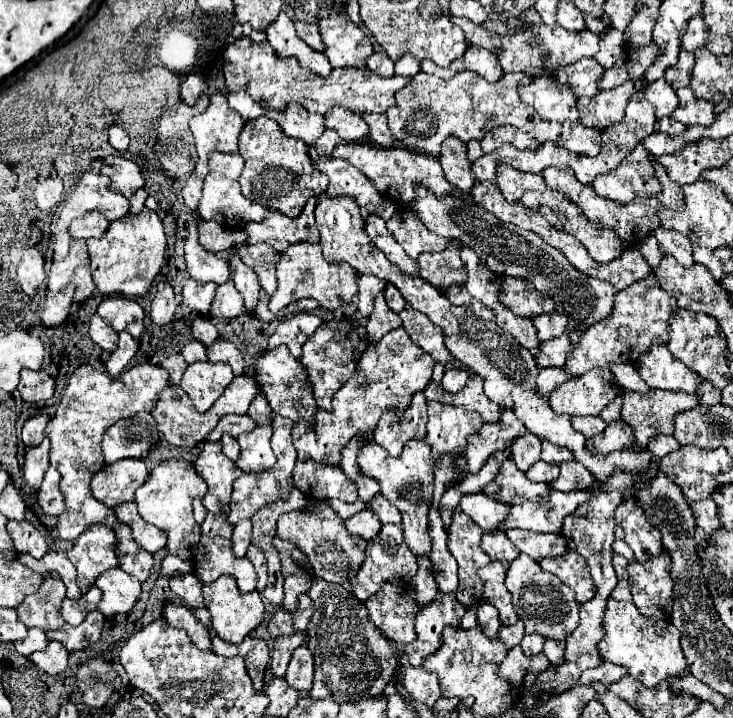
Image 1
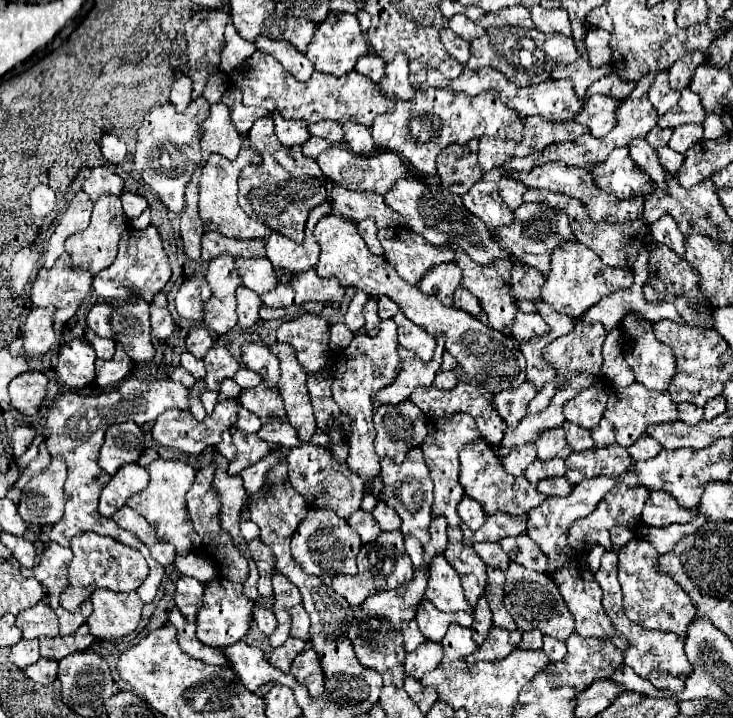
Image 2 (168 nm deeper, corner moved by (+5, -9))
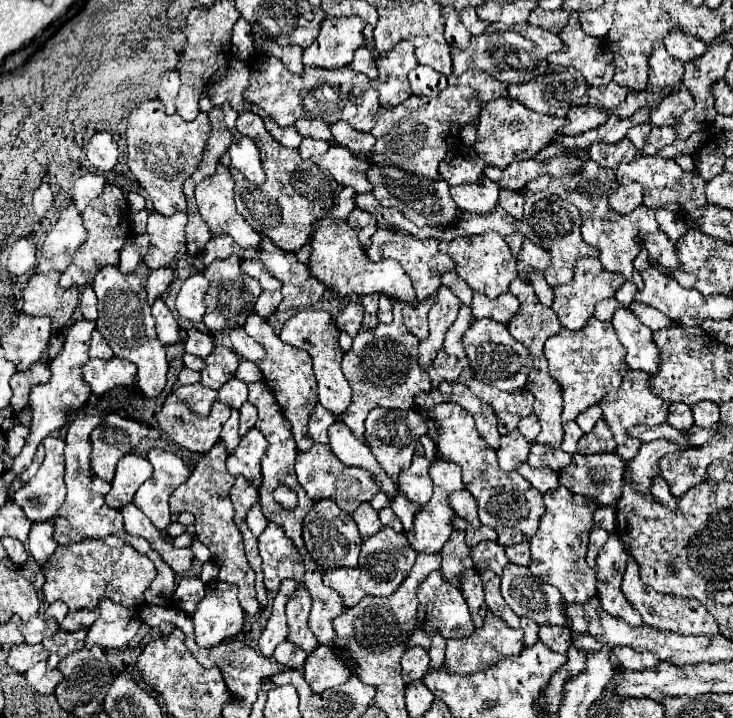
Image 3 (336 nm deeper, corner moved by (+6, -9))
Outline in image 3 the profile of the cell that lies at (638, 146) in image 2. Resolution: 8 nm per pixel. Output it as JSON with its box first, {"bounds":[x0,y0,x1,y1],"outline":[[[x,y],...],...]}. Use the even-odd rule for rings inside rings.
{"bounds":[627,124,651,150],"outline":[[[641,124],[641,126],[635,126],[635,128],[631,128],[631,130],[627,132],[627,138],[633,142],[633,146],[635,146],[637,150],[643,150],[649,130],[651,130],[651,124]]]}

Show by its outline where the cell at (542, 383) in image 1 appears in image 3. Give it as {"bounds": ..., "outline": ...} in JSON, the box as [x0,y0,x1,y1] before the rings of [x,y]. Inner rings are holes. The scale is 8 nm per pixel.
{"bounds":[469,382,533,434],"outline":[[[469,382],[469,388],[485,402],[489,402],[495,410],[495,416],[499,420],[499,432],[509,434],[517,428],[517,422],[531,414],[533,406],[533,394],[525,388],[515,392],[501,392],[497,388],[491,388],[487,384]]]}

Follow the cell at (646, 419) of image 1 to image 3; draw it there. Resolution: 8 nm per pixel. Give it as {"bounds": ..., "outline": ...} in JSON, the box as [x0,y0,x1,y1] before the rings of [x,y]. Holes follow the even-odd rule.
{"bounds":[599,370,669,444],"outline":[[[629,370],[623,376],[619,390],[607,394],[599,404],[603,408],[603,418],[609,424],[617,444],[625,442],[625,438],[629,438],[627,430],[637,424],[645,424],[645,426],[663,424],[667,420],[667,408],[669,408],[669,402],[663,402],[663,398],[655,398],[655,394],[651,394],[651,376],[641,370]]]}

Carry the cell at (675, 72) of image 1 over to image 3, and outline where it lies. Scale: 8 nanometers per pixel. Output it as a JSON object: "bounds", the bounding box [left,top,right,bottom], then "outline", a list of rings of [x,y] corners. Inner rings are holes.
{"bounds":[663,30,707,62],"outline":[[[671,30],[667,34],[667,38],[663,40],[667,52],[677,58],[679,62],[689,62],[691,58],[699,58],[703,56],[703,52],[707,50],[707,46],[699,40],[699,38],[693,38],[693,36],[687,36],[683,34],[681,30]]]}

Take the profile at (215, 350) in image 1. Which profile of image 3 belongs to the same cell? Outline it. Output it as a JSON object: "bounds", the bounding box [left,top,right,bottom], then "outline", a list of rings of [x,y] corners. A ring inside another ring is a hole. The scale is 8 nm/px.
{"bounds":[201,346,239,390],"outline":[[[215,346],[215,350],[205,358],[205,370],[201,372],[201,384],[213,390],[219,390],[227,380],[235,376],[235,370],[239,366],[239,356],[225,348]]]}

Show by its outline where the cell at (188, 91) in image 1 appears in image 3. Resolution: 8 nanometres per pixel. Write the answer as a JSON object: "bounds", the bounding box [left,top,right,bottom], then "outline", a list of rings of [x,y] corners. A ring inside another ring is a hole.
{"bounds":[159,70,179,114],"outline":[[[173,70],[173,72],[167,72],[163,78],[161,78],[161,86],[159,86],[159,100],[165,104],[165,110],[167,114],[173,114],[175,112],[175,100],[177,100],[177,94],[179,94],[179,72]]]}

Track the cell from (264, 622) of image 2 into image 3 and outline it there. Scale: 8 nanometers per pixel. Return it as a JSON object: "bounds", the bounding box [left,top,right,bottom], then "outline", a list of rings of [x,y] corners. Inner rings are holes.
{"bounds":[169,442,261,616],"outline":[[[217,442],[207,454],[203,454],[199,458],[199,462],[193,468],[191,478],[171,494],[169,506],[171,506],[173,514],[191,512],[195,516],[197,538],[213,552],[211,558],[219,566],[219,580],[237,584],[239,586],[239,602],[241,602],[245,614],[259,616],[261,608],[259,608],[259,602],[255,598],[255,588],[253,588],[255,572],[251,570],[251,566],[245,558],[243,540],[241,540],[241,534],[233,522],[233,504],[229,500],[229,490],[231,490],[235,478],[227,472],[225,460],[227,460],[225,446],[221,442]]]}

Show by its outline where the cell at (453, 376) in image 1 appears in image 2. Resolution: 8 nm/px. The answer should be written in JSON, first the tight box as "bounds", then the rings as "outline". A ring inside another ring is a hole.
{"bounds":[434,370,458,390],"outline":[[[438,370],[438,374],[436,374],[436,380],[434,380],[434,386],[436,386],[436,388],[448,390],[448,388],[454,388],[456,384],[458,384],[458,378],[456,378],[454,370],[448,370],[448,372],[444,372],[444,370]]]}

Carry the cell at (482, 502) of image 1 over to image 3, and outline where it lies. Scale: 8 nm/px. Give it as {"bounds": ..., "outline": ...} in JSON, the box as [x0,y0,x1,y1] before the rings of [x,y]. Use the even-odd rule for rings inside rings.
{"bounds":[449,490,481,528],"outline":[[[467,490],[461,492],[453,492],[449,496],[449,504],[451,508],[457,512],[459,518],[465,518],[473,528],[479,528],[481,522],[477,518],[477,506],[475,506],[475,498],[471,498],[471,494],[467,494]]]}

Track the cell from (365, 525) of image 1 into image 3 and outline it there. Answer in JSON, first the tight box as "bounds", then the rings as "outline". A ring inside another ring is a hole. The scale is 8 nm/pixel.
{"bounds":[351,502,383,538],"outline":[[[363,502],[363,504],[351,514],[351,518],[357,522],[357,528],[359,528],[359,532],[361,532],[363,538],[373,536],[373,534],[377,534],[377,532],[383,528],[383,524],[379,522],[379,516],[377,516],[377,510],[373,510],[373,508],[369,506],[369,502]]]}

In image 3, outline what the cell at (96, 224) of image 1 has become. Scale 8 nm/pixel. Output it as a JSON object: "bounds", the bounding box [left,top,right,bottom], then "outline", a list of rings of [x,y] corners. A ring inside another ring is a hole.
{"bounds":[59,184,131,288],"outline":[[[107,184],[103,188],[103,192],[85,208],[83,224],[87,228],[87,240],[83,242],[83,246],[79,246],[79,250],[73,254],[71,264],[63,272],[63,276],[59,280],[61,288],[69,288],[71,284],[77,284],[77,286],[91,284],[95,274],[103,266],[113,266],[119,262],[119,250],[123,248],[123,242],[127,240],[127,236],[131,232],[129,230],[129,206],[127,206],[127,200],[125,200],[125,194],[121,192],[121,188]]]}

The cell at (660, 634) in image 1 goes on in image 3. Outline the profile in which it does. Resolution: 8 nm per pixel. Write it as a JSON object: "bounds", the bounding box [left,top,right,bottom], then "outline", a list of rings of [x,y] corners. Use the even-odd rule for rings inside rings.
{"bounds":[597,534,643,626],"outline":[[[609,534],[607,544],[599,550],[597,556],[597,596],[601,600],[601,608],[607,614],[625,620],[629,626],[641,626],[643,622],[639,612],[631,608],[631,604],[621,592],[621,576],[625,572],[625,562],[625,546],[619,542],[617,534]]]}

